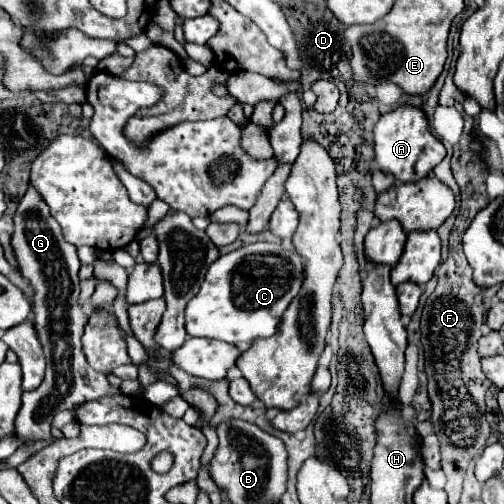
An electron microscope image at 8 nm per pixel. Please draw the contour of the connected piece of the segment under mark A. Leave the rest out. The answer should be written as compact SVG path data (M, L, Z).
M402 105L394 111L380 117L374 127L374 153L376 163L384 171L392 173L400 181L418 181L426 177L446 155L444 145L434 137L428 125L428 117L424 109L414 105Z

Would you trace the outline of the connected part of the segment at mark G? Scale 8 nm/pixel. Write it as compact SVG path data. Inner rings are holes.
M32 185L28 187L14 215L12 247L20 273L34 287L34 323L46 355L46 379L38 391L22 393L22 407L16 417L16 431L20 433L22 443L26 443L30 439L50 439L52 419L58 411L80 405L84 401L100 399L104 395L120 393L120 389L112 387L106 375L94 371L86 361L80 337L88 317L78 305L78 251L74 245L66 243L58 221L54 221L48 205L42 201L42 197L38 197L38 191Z

